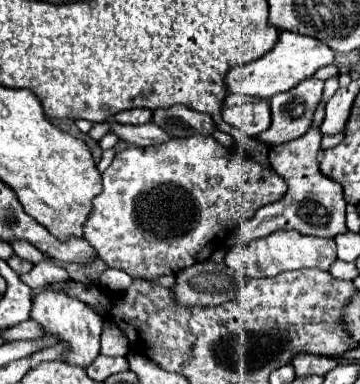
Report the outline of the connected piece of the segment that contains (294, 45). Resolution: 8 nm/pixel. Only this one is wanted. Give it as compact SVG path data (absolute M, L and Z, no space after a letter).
M291 31L279 33L277 45L263 55L261 59L255 59L243 67L235 67L227 73L225 77L225 87L229 93L245 95L245 97L259 97L259 99L271 99L277 93L289 91L295 85L299 85L303 79L313 77L313 73L323 67L331 65L335 57L335 51L323 45L323 41L307 37L307 35L297 35Z

